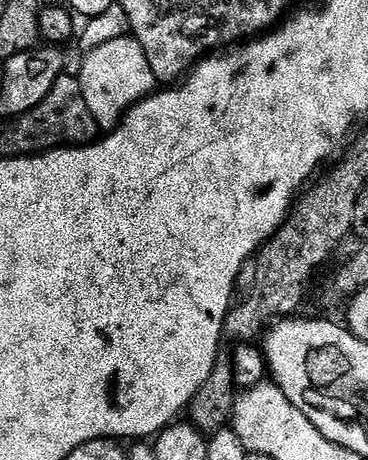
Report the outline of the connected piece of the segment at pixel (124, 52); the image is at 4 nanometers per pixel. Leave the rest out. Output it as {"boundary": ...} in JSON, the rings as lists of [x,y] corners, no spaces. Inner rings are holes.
{"boundary":[[[125,36],[101,44],[83,55],[84,63],[80,66],[78,77],[82,96],[86,96],[86,108],[94,116],[97,127],[107,132],[124,117],[124,113],[157,89],[158,83],[142,52],[142,44],[135,37]]]}

